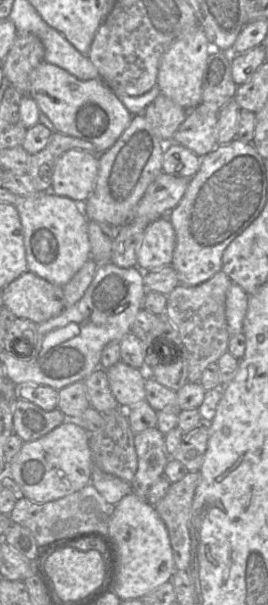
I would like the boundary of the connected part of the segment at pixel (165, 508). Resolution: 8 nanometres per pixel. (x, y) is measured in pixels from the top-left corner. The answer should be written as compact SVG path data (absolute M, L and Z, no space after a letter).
M188 471L181 480L171 483L166 495L155 505L167 528L177 570L189 570L192 566L190 518L199 482L200 472Z

